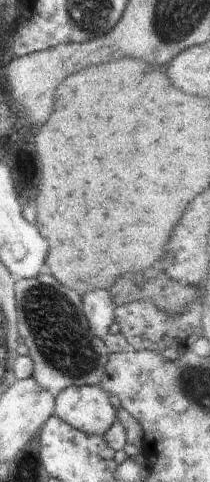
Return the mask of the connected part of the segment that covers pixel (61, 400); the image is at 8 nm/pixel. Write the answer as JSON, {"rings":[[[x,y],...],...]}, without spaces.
{"rings":[[[98,385],[69,387],[55,395],[55,413],[78,431],[103,436],[117,421],[108,394]]]}

